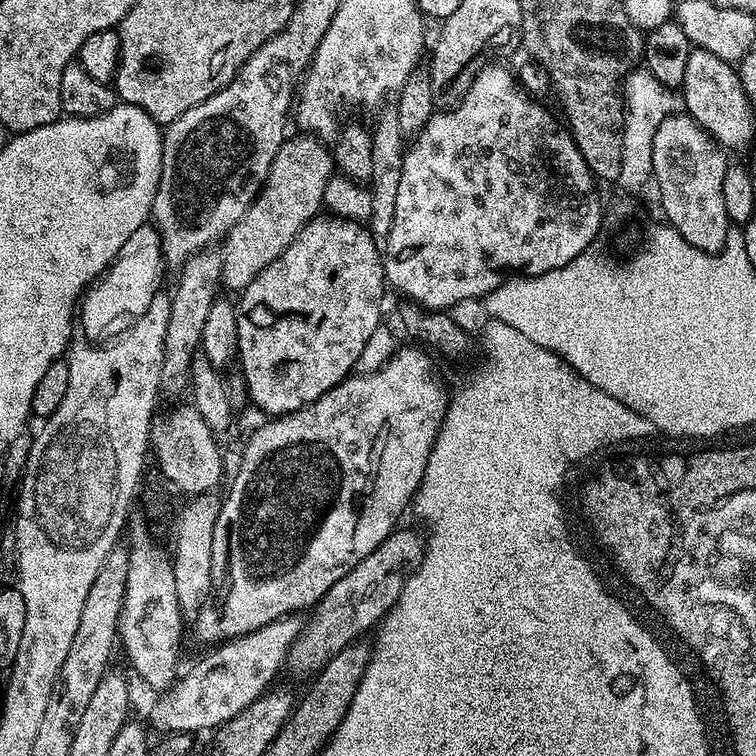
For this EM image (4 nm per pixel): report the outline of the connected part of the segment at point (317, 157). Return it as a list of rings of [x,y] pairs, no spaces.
[[[311,134],[300,135],[304,136],[289,135],[285,139],[278,154],[274,154],[274,162],[255,202],[222,241],[225,289],[243,290],[251,284],[252,279],[278,259],[315,216],[321,215],[326,182],[330,182],[334,174],[334,156],[325,141]]]

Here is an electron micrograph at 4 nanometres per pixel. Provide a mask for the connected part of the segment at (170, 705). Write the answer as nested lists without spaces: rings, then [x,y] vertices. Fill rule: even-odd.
[[[296,614],[283,616],[281,620],[270,622],[250,634],[234,637],[224,641],[219,646],[213,647],[211,649],[213,652],[209,656],[202,657],[185,676],[183,673],[168,691],[159,693],[155,697],[156,701],[153,702],[152,709],[148,712],[153,726],[158,731],[164,732],[163,734],[175,734],[177,732],[197,734],[196,732],[202,731],[203,728],[216,730],[226,721],[233,720],[242,710],[246,710],[246,706],[253,704],[260,695],[263,695],[269,689],[276,671],[279,668],[281,671],[281,668],[285,665],[290,646],[300,636],[302,627],[302,620],[300,619],[301,617]]]

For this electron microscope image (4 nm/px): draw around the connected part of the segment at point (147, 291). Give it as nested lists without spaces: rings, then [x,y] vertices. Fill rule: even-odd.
[[[151,223],[138,226],[130,238],[122,245],[122,250],[109,264],[107,271],[85,289],[78,304],[78,328],[81,335],[96,342],[116,320],[122,316],[135,318],[144,313],[150,302],[158,295],[160,282],[166,269],[164,243],[160,241],[158,230]]]

